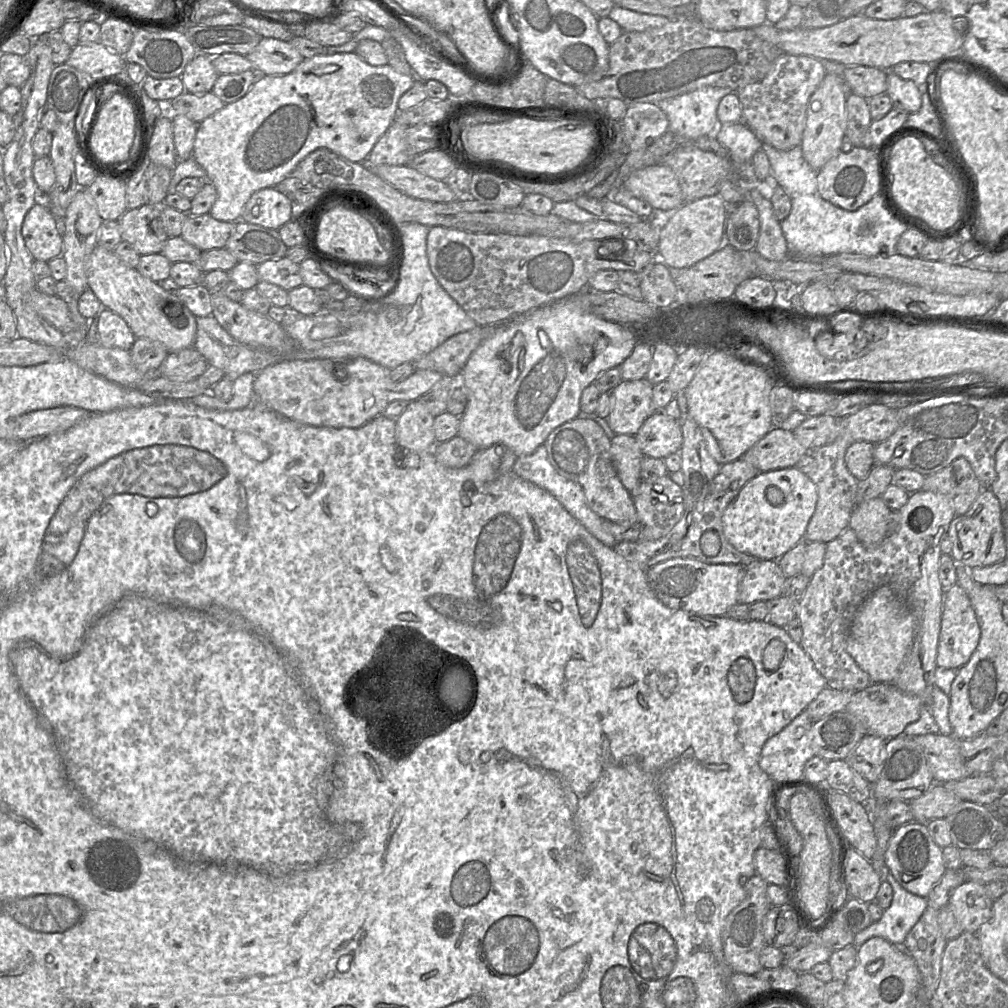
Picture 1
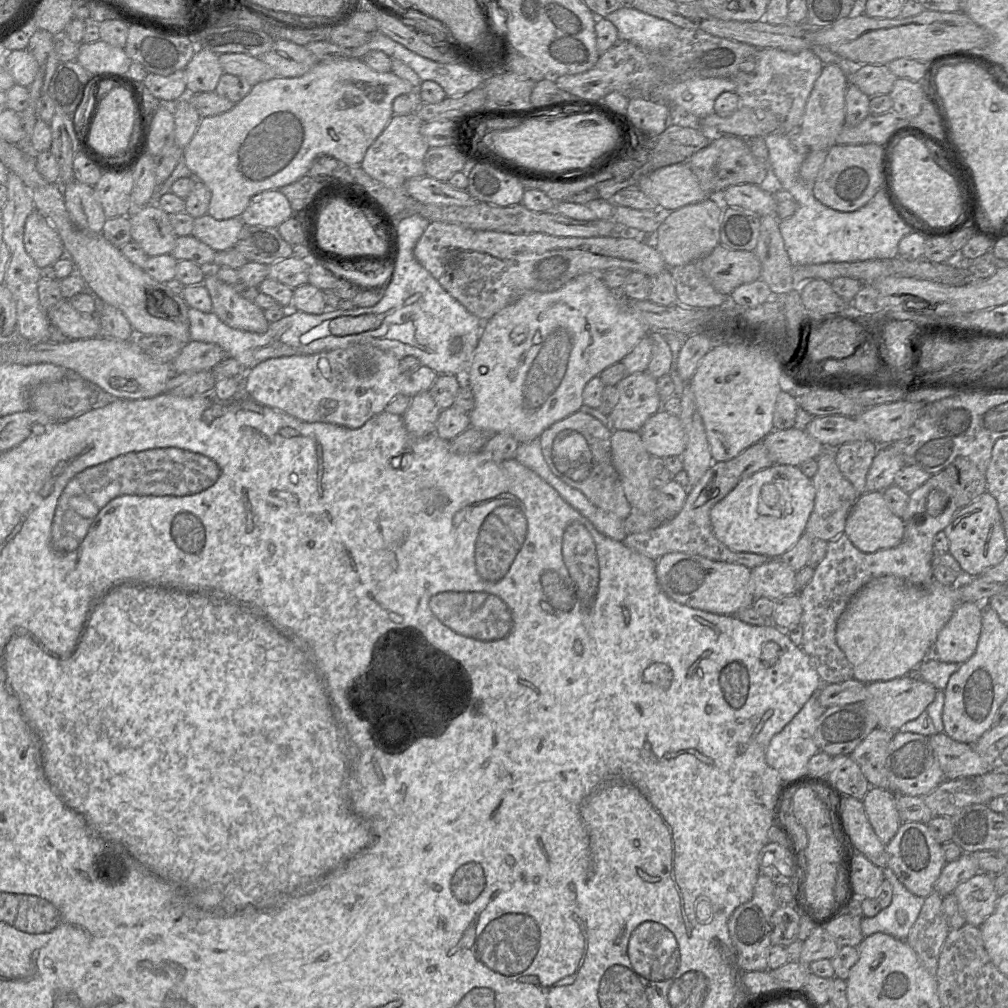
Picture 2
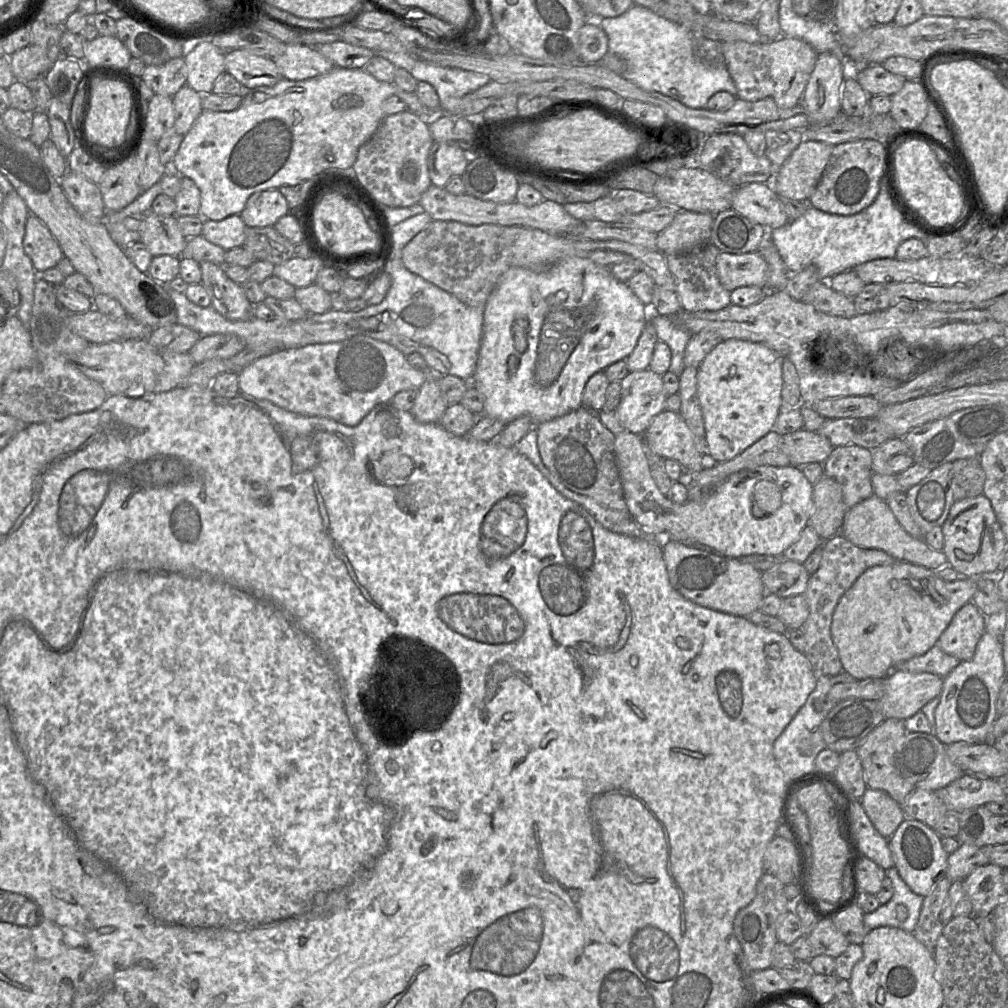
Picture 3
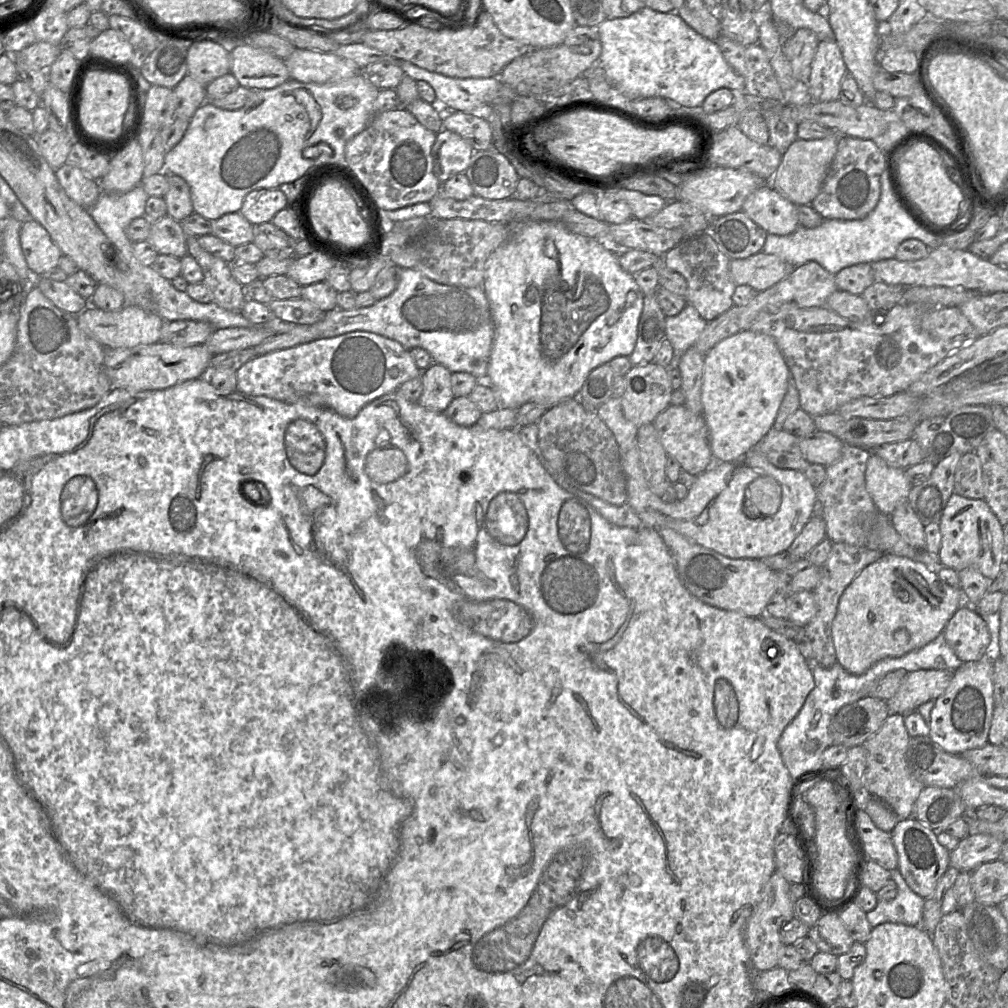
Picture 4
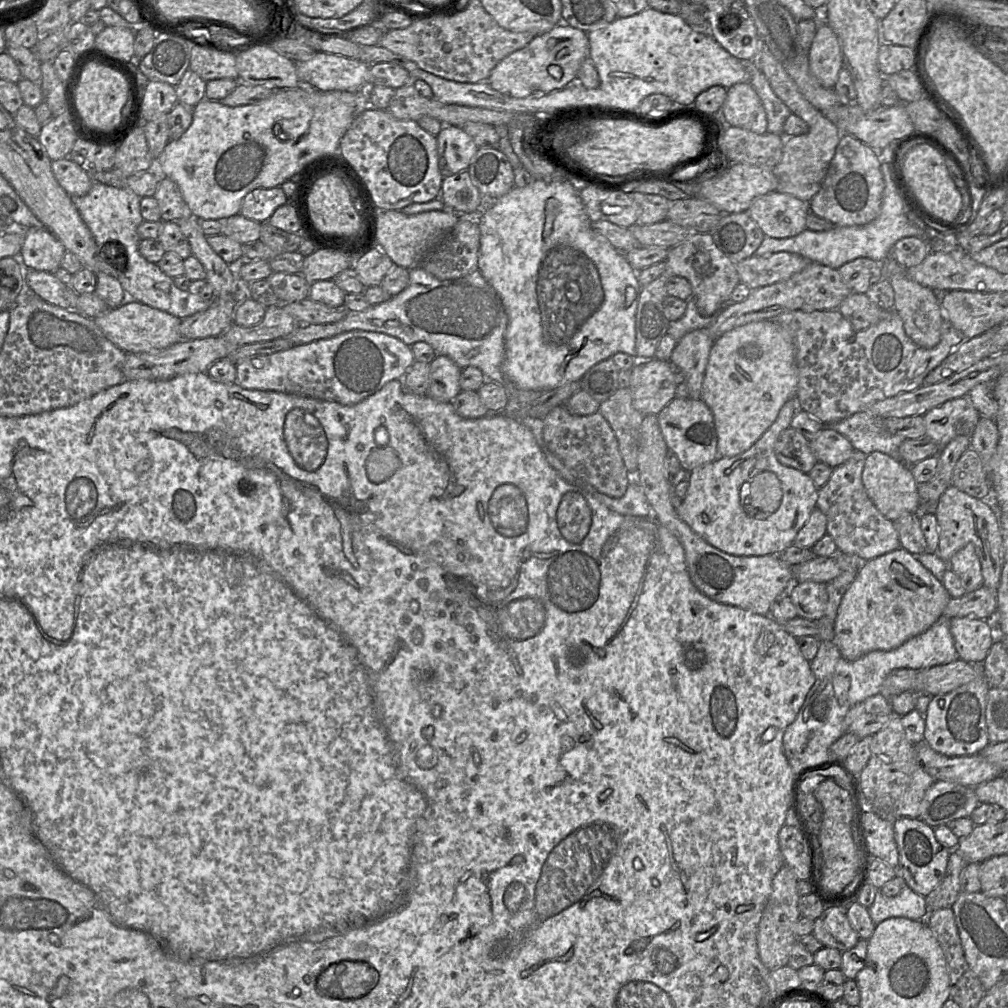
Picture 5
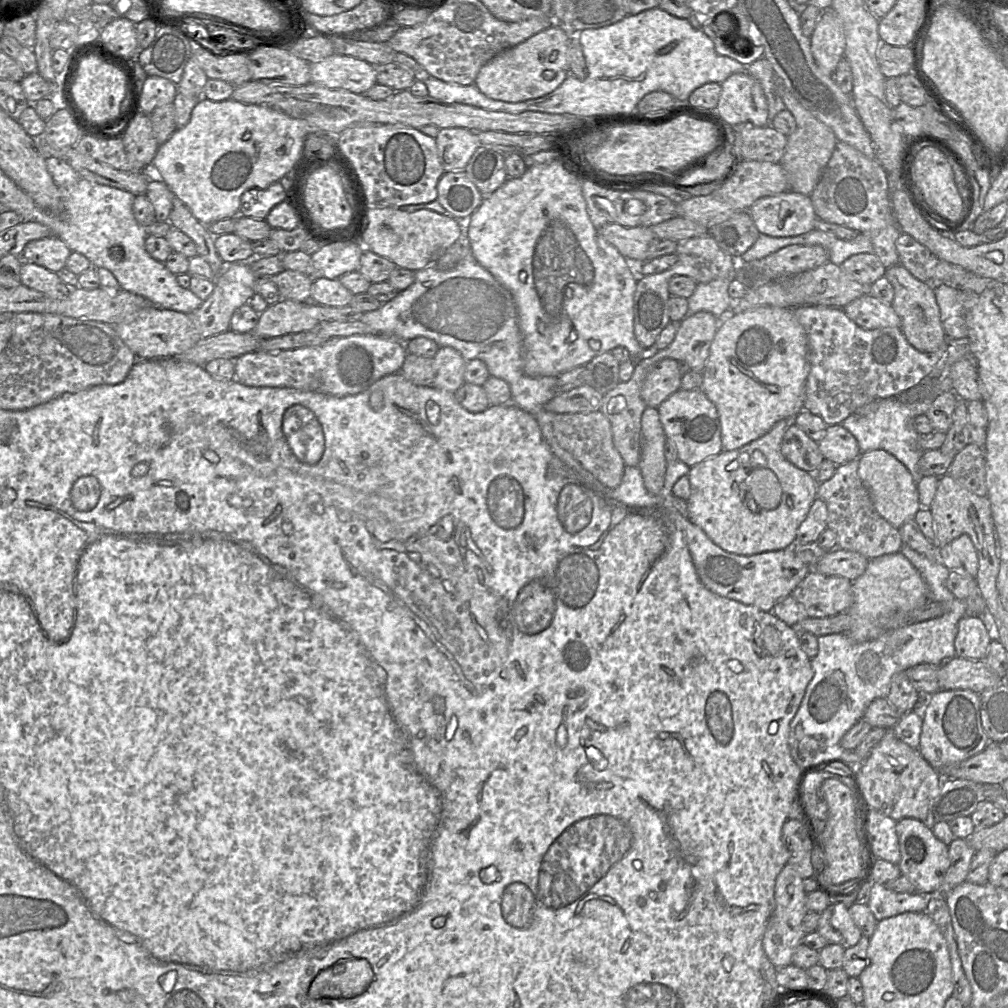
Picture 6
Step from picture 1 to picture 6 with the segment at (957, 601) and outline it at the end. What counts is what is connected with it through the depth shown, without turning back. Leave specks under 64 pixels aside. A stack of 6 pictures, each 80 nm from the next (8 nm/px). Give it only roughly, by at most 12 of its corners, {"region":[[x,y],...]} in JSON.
{"region":[[980,617],[958,623],[955,656],[985,661],[994,634]]}

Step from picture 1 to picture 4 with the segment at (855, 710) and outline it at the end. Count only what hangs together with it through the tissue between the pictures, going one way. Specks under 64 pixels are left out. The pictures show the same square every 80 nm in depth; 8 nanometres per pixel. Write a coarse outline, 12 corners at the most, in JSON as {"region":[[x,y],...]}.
{"region":[[954,672],[906,674],[886,701],[890,714],[906,716],[944,694]]}

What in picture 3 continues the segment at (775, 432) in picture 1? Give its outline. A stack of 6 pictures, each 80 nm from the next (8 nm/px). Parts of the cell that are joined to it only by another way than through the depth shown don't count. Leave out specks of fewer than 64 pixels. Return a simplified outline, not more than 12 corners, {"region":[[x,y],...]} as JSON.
{"region":[[817,431],[781,438],[790,464],[824,463],[834,447]]}

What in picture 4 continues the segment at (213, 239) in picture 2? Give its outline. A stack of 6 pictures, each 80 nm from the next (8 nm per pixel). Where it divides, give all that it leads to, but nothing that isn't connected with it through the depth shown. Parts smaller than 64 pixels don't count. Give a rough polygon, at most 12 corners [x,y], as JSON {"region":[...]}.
{"region":[[240,212],[211,220],[211,234],[237,247],[254,239]]}

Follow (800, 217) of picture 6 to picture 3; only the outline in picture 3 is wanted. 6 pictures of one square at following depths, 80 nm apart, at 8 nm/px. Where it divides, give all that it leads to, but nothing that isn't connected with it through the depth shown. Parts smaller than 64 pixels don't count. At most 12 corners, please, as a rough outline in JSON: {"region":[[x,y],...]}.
{"region":[[772,184],[736,188],[731,208],[766,229],[789,222]]}

